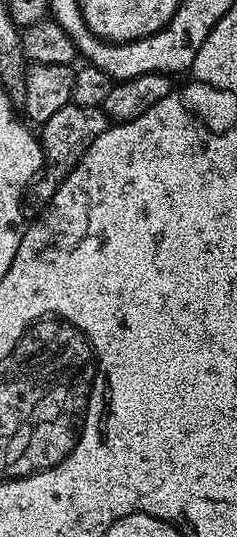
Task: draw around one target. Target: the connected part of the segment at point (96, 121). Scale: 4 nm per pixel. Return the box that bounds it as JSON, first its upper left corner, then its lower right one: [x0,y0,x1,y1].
[31,104,107,204]

